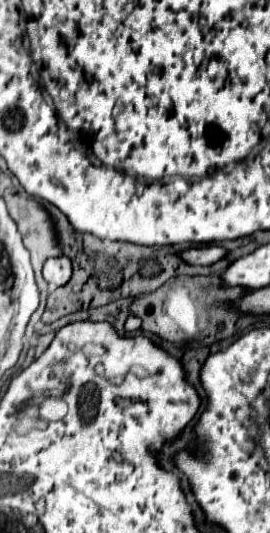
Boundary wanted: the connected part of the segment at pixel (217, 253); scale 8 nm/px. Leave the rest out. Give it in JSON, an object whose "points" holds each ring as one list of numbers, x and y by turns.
{"points":[[206,245,206,247,194,247,194,249,180,251,180,257,192,265,212,265,218,259,222,259,224,255,226,255,226,251,218,245]]}

